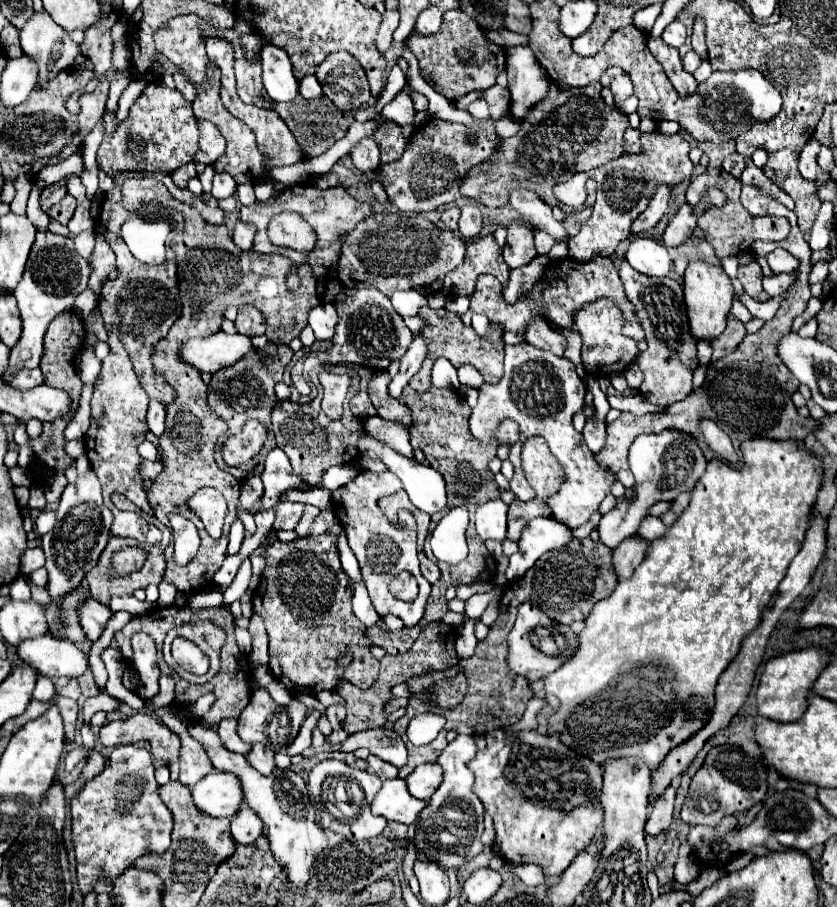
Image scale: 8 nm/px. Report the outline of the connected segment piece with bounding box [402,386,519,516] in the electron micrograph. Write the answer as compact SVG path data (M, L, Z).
M430 386L430 390L426 392L416 392L412 388L406 388L402 396L406 398L410 412L412 412L412 428L410 428L412 448L422 450L426 458L432 462L432 468L438 470L446 480L446 492L448 492L446 510L466 504L470 510L470 516L474 516L480 504L492 498L498 498L500 490L494 480L494 474L488 468L488 462L496 456L499 445L514 444L518 441L518 424L510 419L501 422L497 430L498 444L486 446L486 444L480 444L470 434L468 418L472 410L466 398L458 390Z

